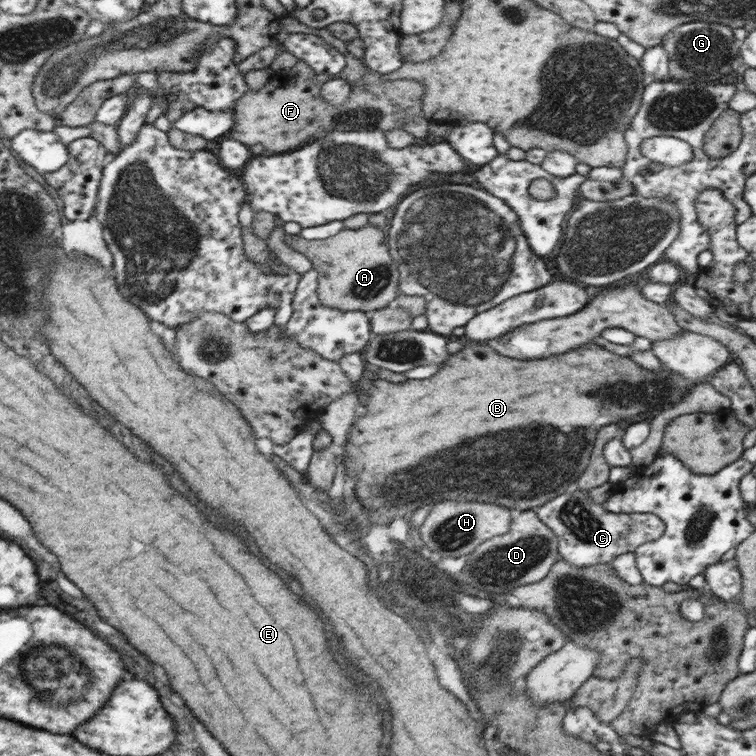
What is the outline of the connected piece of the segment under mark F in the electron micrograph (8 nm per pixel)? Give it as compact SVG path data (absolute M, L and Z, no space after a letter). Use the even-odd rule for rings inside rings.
M285 15L279 21L279 32L286 30L290 34L312 34L322 38L345 56L346 64L338 74L318 74L304 60L298 60L290 69L278 70L260 90L249 90L235 104L236 124L230 130L229 139L242 142L246 146L262 144L266 151L283 153L299 149L312 138L328 131L358 131L382 129L392 148L408 147L414 138L424 138L430 132L430 121L426 121L422 112L422 96L426 86L414 79L384 80L383 75L370 71L359 58L354 58L347 49L345 41L338 39L326 27L308 26L296 17ZM330 79L344 79L350 83L352 92L346 104L330 106L322 96L322 85Z

